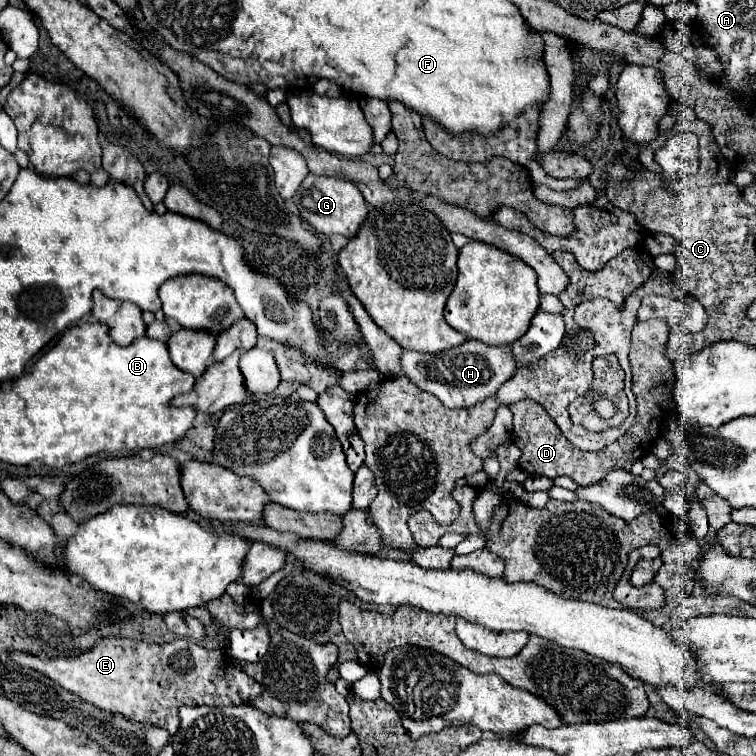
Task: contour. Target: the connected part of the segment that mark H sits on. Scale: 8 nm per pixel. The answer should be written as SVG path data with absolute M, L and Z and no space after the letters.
M466 340L462 346L438 354L404 350L402 370L418 388L434 394L446 408L470 408L484 402L488 396L494 396L496 388L514 376L516 364L504 346L496 348L478 344L478 340Z

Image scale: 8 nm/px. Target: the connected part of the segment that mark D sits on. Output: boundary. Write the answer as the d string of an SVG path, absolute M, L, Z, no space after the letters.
M652 318L646 322L638 322L632 330L632 350L630 350L630 364L632 364L632 392L638 400L638 416L630 428L628 434L624 434L620 440L612 442L608 448L600 452L582 452L568 440L564 440L564 434L556 426L556 422L550 418L550 414L536 404L530 398L524 398L516 404L510 404L510 410L514 414L514 444L522 450L520 456L520 468L532 476L570 476L576 484L588 486L600 482L606 472L622 468L630 470L632 462L642 460L654 446L654 440L660 436L660 416L666 412L666 406L672 402L672 380L676 378L672 372L672 362L664 356L666 342L670 336L670 326L666 320Z

